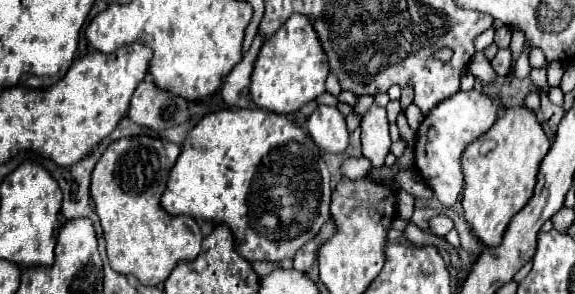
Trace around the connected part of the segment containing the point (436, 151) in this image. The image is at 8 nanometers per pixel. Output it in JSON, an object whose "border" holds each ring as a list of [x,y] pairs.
{"border":[[[459,90],[451,98],[443,100],[433,108],[421,122],[417,134],[415,134],[415,168],[423,184],[437,196],[437,200],[445,208],[453,208],[457,202],[457,196],[463,190],[463,176],[461,176],[461,154],[469,142],[485,134],[493,122],[497,120],[501,108],[501,98],[499,96],[487,96],[477,90],[463,92]]]}

